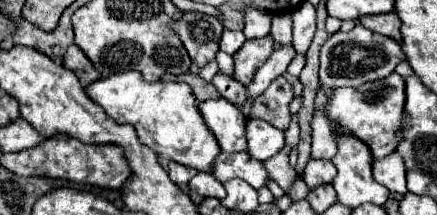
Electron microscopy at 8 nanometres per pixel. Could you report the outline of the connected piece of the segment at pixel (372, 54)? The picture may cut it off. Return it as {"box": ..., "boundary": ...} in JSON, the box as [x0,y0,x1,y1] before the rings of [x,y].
{"box":[319,25,405,89],"boundary":[[[355,25],[351,31],[347,31],[347,33],[337,31],[325,41],[325,45],[321,49],[319,79],[321,79],[323,89],[359,87],[365,81],[375,81],[375,79],[387,77],[389,73],[393,73],[397,63],[403,59],[405,59],[405,53],[399,43],[395,43],[393,39],[389,39],[385,35],[373,33],[373,31],[365,29],[363,25]]]}

